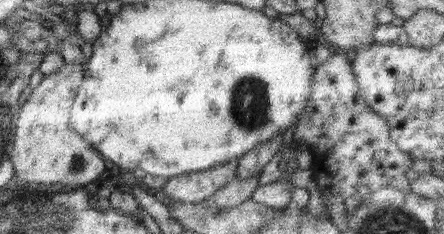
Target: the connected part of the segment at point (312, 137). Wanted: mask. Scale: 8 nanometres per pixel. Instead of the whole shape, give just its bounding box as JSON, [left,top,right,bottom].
[293,49,416,213]

